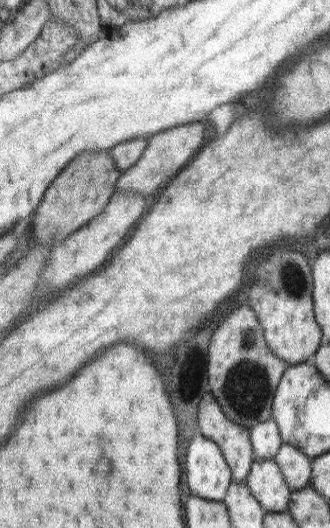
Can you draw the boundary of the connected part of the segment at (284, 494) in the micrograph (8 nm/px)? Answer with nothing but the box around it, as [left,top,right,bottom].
[247,455,294,512]

